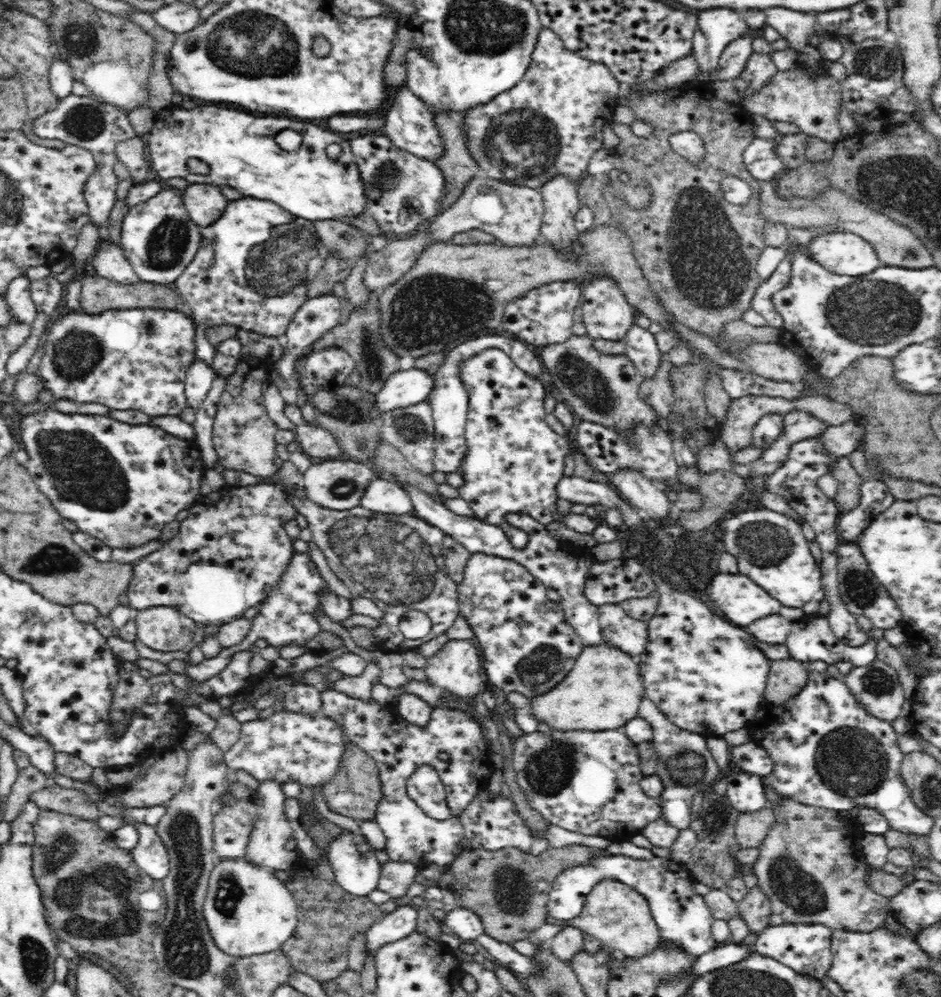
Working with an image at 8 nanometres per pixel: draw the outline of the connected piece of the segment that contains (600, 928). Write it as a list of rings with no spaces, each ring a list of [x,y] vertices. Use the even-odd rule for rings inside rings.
[[[607,878],[596,883],[596,886],[588,892],[584,906],[576,918],[558,921],[556,924],[572,926],[587,932],[596,940],[600,940],[604,947],[622,952],[630,958],[650,954],[662,940],[658,926],[653,920],[652,910],[644,896],[626,884]]]

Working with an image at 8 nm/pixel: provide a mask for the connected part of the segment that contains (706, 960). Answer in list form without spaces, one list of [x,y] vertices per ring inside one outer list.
[[[750,941],[744,944],[724,943],[696,958],[694,975],[702,976],[744,960],[752,951]]]

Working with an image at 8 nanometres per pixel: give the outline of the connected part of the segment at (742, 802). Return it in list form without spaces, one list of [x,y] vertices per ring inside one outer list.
[[[734,769],[728,777],[727,799],[741,813],[751,813],[769,805],[763,778],[756,774]]]

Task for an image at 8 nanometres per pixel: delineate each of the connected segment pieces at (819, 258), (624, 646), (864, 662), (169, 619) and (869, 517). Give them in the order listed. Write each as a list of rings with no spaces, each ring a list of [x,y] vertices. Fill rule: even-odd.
[[[833,231],[818,235],[803,248],[812,260],[842,277],[862,276],[880,268],[872,245],[856,234]]]
[[[619,603],[598,606],[598,618],[604,643],[638,659],[648,643],[648,622],[627,614]]]
[[[818,614],[818,618],[805,619],[806,623],[802,623],[802,630],[800,629],[799,632],[796,627],[792,634],[788,635],[788,639],[784,644],[788,648],[791,659],[803,664],[820,660],[828,665],[844,661],[850,662],[850,665],[854,667],[869,666],[876,660],[877,642],[875,640],[870,639],[868,643],[861,643],[860,647],[848,647],[847,643],[842,643],[840,639],[836,638],[826,616]]]
[[[153,606],[133,614],[138,640],[160,652],[182,651],[199,626],[172,606]]]
[[[867,479],[860,486],[860,502],[852,510],[841,513],[837,531],[842,541],[856,543],[856,538],[872,521],[895,501],[884,482]]]

